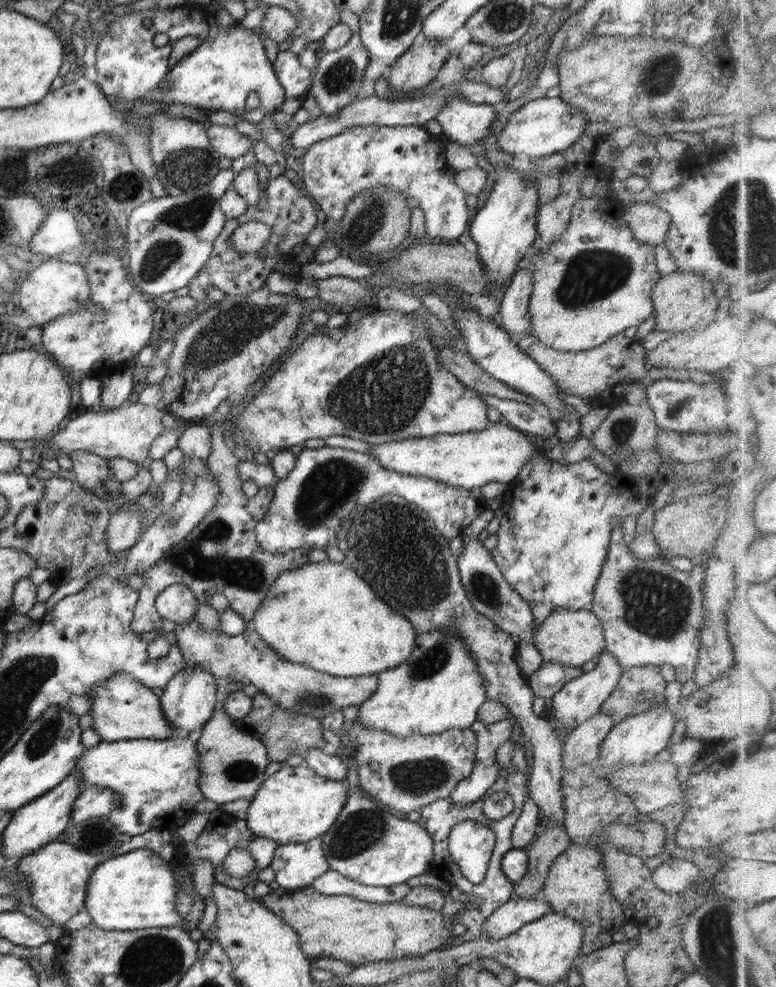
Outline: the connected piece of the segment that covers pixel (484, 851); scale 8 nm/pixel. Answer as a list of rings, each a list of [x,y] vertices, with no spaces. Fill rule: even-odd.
[[[463,820],[447,838],[455,865],[474,884],[484,880],[495,847],[495,832],[482,823]]]

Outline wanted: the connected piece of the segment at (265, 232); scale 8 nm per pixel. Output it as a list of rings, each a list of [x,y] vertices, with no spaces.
[[[250,221],[235,228],[229,242],[232,249],[236,249],[238,253],[251,254],[255,257],[267,245],[270,235],[270,226],[258,221]]]

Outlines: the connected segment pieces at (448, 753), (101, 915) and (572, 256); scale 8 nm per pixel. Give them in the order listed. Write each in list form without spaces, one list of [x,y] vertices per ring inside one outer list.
[[[360,718],[351,726],[348,732],[338,732],[342,739],[343,752],[340,758],[357,768],[359,785],[368,794],[386,809],[396,808],[398,812],[421,812],[421,809],[435,800],[449,798],[456,785],[471,775],[475,761],[476,734],[471,728],[451,729],[440,735],[424,736],[412,735],[402,738],[390,735],[376,729],[368,729],[362,725]]]
[[[148,849],[113,856],[91,872],[85,888],[85,907],[96,926],[111,931],[178,927],[188,932],[192,926],[176,912],[174,868],[159,854]]]
[[[581,197],[572,207],[571,219],[564,231],[564,234],[546,251],[530,252],[531,256],[527,257],[526,267],[531,272],[533,280],[533,291],[529,298],[529,331],[532,336],[535,336],[541,344],[548,347],[558,349],[560,352],[580,352],[596,348],[598,345],[604,344],[612,336],[624,333],[627,328],[638,326],[642,321],[646,321],[654,312],[653,302],[651,299],[652,289],[654,285],[663,277],[655,264],[653,250],[655,246],[652,244],[642,244],[630,230],[630,227],[622,220],[616,220],[610,212],[604,210],[604,206],[608,204],[606,200],[601,200],[600,197]]]

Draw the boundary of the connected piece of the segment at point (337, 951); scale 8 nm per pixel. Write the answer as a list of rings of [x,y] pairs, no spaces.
[[[312,885],[298,890],[278,887],[258,900],[294,929],[304,956],[313,961],[332,956],[358,966],[402,957],[419,957],[455,942],[451,934],[455,915],[443,919],[440,910],[422,908],[417,904],[378,903],[349,895],[324,895],[315,891]]]

